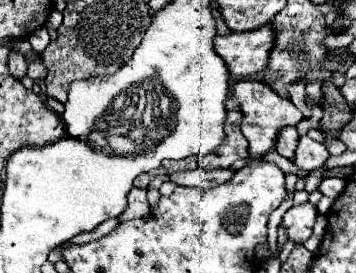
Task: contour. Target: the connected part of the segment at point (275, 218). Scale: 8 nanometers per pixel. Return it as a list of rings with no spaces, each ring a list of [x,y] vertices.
[[[293,195],[288,199],[284,200],[281,205],[272,212],[268,221],[268,238],[267,243],[269,246],[269,251],[271,255],[275,253],[277,249],[277,240],[278,240],[278,226],[282,221],[282,217],[285,212],[293,206]]]

